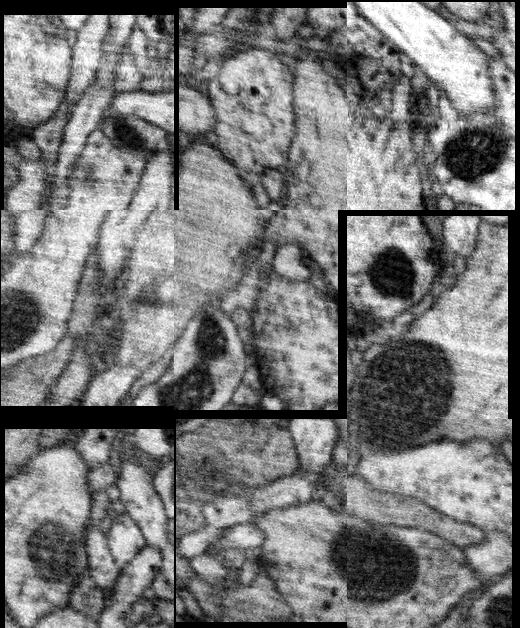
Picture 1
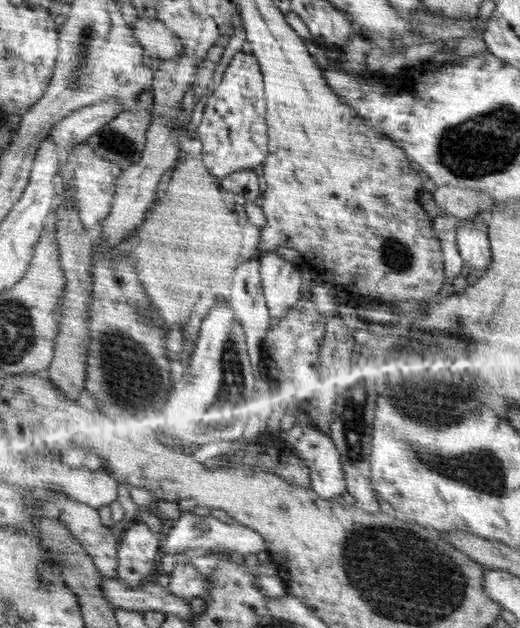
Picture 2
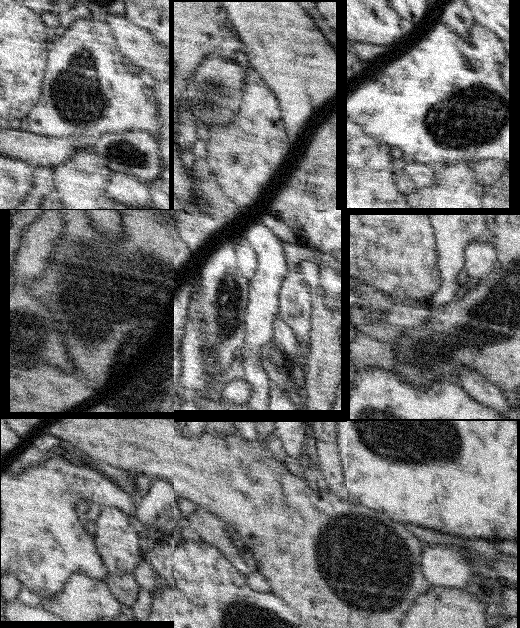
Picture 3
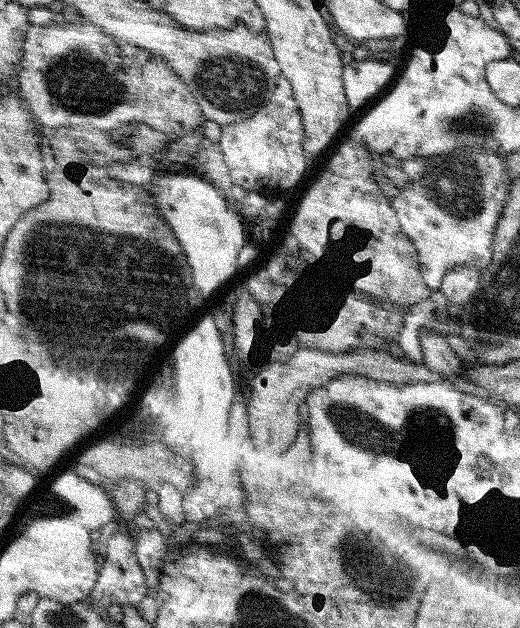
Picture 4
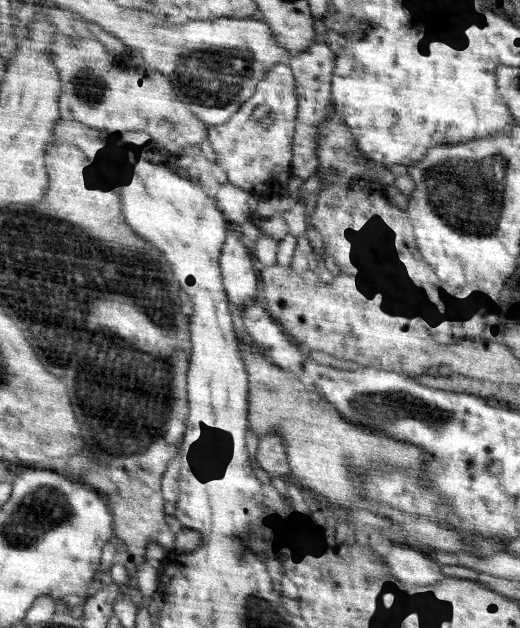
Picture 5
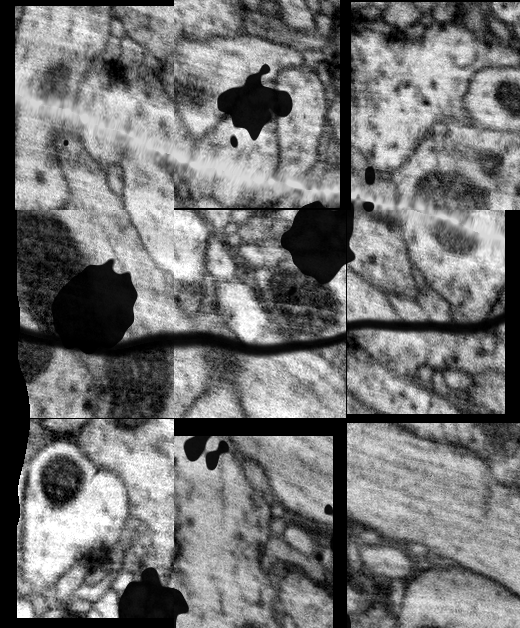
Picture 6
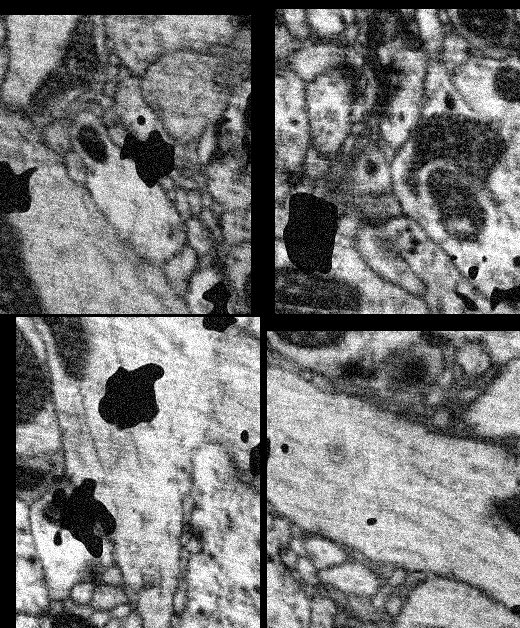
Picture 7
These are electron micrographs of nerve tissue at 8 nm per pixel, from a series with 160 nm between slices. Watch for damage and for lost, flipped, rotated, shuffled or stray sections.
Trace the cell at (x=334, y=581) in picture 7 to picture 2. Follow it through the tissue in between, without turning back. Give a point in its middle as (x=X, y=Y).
(x=513, y=594)

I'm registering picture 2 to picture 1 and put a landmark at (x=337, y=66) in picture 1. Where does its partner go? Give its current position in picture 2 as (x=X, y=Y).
(x=308, y=65)

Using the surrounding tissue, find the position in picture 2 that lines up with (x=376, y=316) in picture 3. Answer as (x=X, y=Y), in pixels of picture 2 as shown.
(x=372, y=327)

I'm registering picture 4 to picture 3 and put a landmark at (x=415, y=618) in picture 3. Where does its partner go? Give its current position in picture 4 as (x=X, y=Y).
(x=434, y=623)

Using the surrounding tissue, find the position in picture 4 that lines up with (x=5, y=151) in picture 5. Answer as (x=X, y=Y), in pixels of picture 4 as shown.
(x=3, y=154)

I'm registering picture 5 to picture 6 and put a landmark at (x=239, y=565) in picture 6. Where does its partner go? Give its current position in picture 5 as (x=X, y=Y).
(x=250, y=558)

